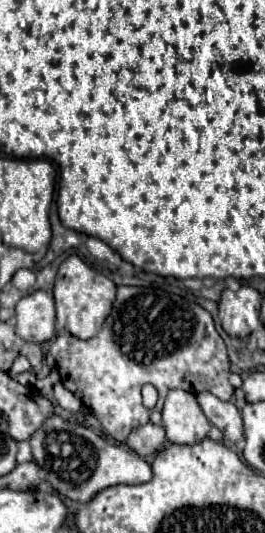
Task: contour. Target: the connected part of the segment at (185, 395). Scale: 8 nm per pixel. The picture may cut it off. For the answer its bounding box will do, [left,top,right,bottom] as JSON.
[163,389,211,445]

